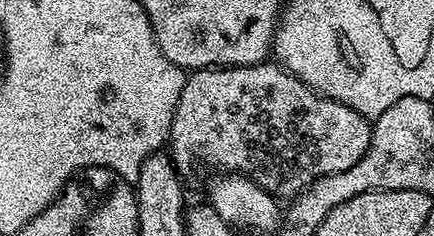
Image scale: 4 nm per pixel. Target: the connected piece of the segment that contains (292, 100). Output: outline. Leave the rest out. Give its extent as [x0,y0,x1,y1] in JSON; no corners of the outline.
[168,60,372,200]

